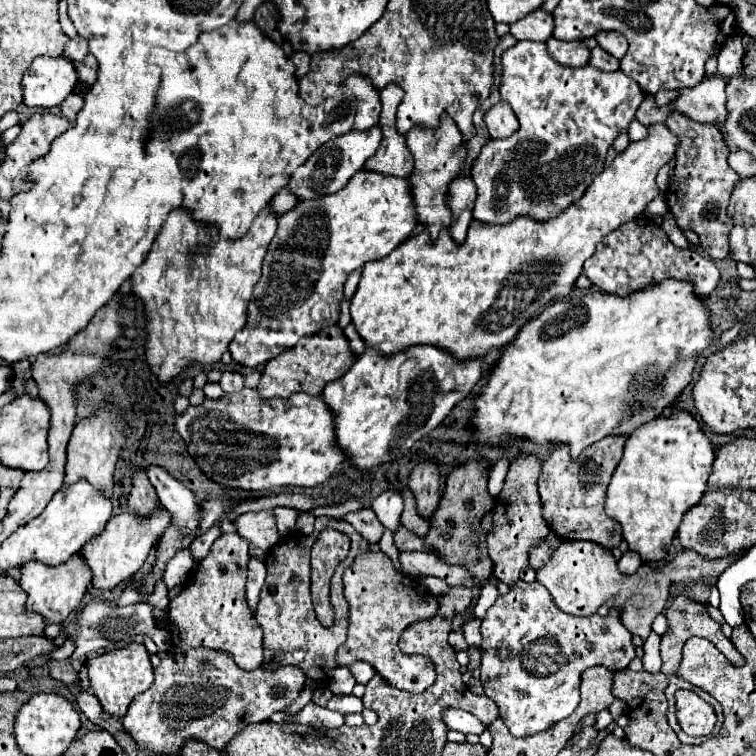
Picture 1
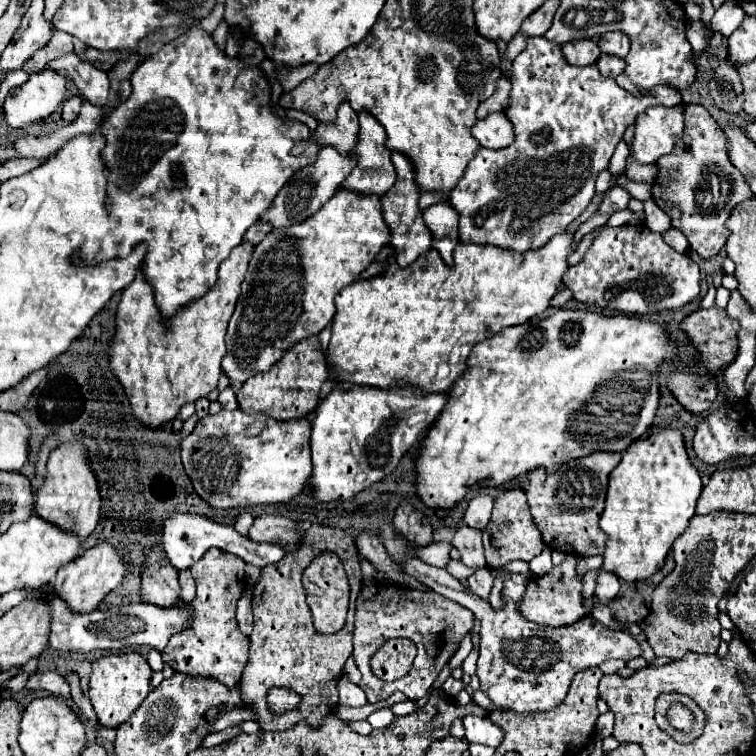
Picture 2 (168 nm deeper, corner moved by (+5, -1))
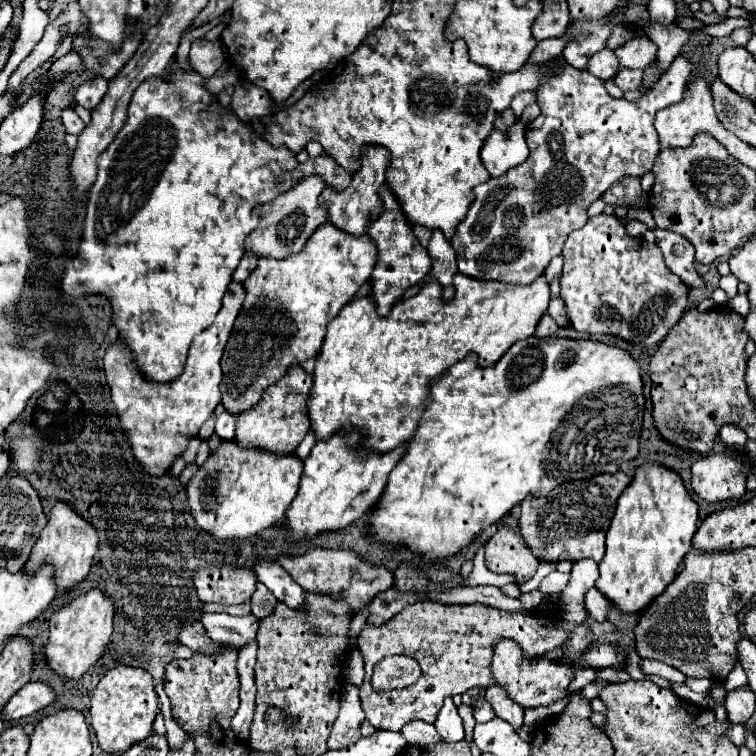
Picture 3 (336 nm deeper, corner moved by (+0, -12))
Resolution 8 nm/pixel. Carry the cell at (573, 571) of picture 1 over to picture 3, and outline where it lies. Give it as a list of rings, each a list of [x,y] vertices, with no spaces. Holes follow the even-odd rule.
[[[422,600],[410,604],[390,622],[378,628],[366,624],[362,628],[362,634],[358,636],[358,646],[366,664],[366,678],[360,686],[360,700],[366,718],[376,730],[390,732],[400,732],[402,726],[410,720],[424,720],[428,724],[434,724],[444,698],[464,694],[476,686],[490,688],[496,684],[490,672],[490,662],[494,646],[502,638],[514,640],[522,648],[526,658],[536,658],[558,648],[566,640],[566,630],[560,626],[560,618],[554,620],[552,614],[512,616],[508,612],[500,612],[498,608],[490,608],[484,604],[450,606],[438,600]],[[394,654],[412,656],[420,664],[422,676],[408,688],[378,692],[370,684],[372,670],[382,658]]]

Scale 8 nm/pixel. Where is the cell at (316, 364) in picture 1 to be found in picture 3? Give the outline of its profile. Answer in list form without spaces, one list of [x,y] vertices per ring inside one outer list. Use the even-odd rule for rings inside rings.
[[[298,364],[292,366],[282,380],[272,384],[260,402],[236,416],[236,444],[240,448],[258,448],[272,454],[294,454],[296,446],[308,434],[308,416],[304,412],[308,392],[312,388],[312,376],[306,374]]]

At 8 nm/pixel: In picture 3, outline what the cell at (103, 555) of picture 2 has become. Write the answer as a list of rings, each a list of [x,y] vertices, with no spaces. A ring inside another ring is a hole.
[[[94,588],[78,596],[78,600],[72,600],[70,604],[56,610],[50,618],[50,634],[44,650],[46,666],[66,680],[80,680],[104,656],[112,634],[112,616],[112,598],[106,598],[106,594],[100,588]]]

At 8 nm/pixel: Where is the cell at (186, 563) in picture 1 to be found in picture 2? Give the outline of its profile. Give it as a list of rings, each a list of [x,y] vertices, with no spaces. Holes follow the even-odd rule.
[[[171,511],[169,519],[165,519],[163,525],[165,525],[163,527],[163,547],[165,547],[165,553],[171,561],[171,565],[177,571],[191,569],[191,565],[195,565],[203,557],[203,553],[209,551],[211,547],[227,549],[227,551],[239,555],[243,561],[253,563],[257,567],[275,563],[285,555],[285,549],[279,543],[255,543],[255,541],[247,539],[245,535],[239,535],[231,525],[217,523],[205,515],[195,515],[195,513],[187,513],[187,511]]]

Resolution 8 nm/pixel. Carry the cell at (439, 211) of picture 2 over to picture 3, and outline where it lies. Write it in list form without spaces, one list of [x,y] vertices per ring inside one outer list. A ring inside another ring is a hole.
[[[432,232],[428,254],[432,258],[432,270],[428,276],[434,278],[436,282],[440,282],[442,300],[450,300],[454,296],[452,278],[456,274],[456,252],[454,252],[452,244],[448,240],[444,240],[444,236],[440,236],[440,232]]]

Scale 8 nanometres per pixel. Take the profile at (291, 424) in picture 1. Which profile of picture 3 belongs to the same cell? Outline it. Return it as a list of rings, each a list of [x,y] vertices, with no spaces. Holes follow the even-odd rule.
[[[220,442],[218,452],[208,458],[204,468],[196,472],[196,476],[186,488],[190,514],[200,530],[208,532],[218,540],[244,540],[244,538],[256,536],[264,528],[270,528],[284,518],[284,512],[288,510],[292,496],[296,496],[296,484],[300,484],[300,468],[302,468],[302,460],[298,460],[294,454],[272,456],[270,452],[242,450],[234,442],[228,442],[228,444]]]

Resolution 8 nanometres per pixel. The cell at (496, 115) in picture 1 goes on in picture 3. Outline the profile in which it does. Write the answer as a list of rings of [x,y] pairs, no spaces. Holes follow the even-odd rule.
[[[514,122],[510,130],[492,130],[482,146],[482,162],[492,178],[502,176],[510,168],[520,166],[528,158],[528,146],[524,140],[524,124]]]

